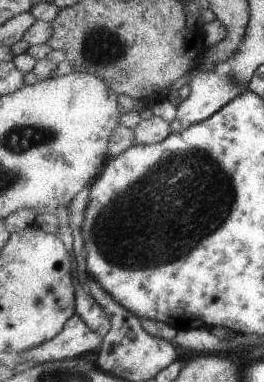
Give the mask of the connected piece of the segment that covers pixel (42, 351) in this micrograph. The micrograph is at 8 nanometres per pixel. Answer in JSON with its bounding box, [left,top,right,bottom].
[23,313,104,363]

